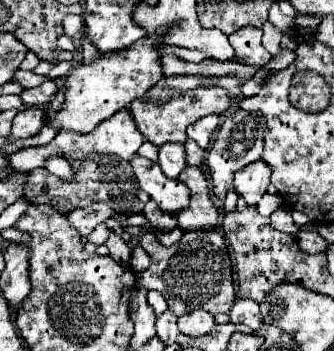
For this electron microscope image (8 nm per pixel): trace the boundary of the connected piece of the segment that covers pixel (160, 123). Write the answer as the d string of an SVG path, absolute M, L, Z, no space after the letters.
M211 87L211 89L197 89L197 91L191 91L191 93L183 93L183 95L175 95L167 105L151 105L151 103L145 103L143 99L141 101L133 101L129 105L129 113L137 125L137 129L143 129L143 137L147 141L151 141L153 145L161 147L165 143L185 143L187 141L187 135L185 135L185 129L195 123L197 119L205 117L205 115L211 115L211 113L225 113L229 107L233 105L231 97L227 95L225 89L221 87Z

